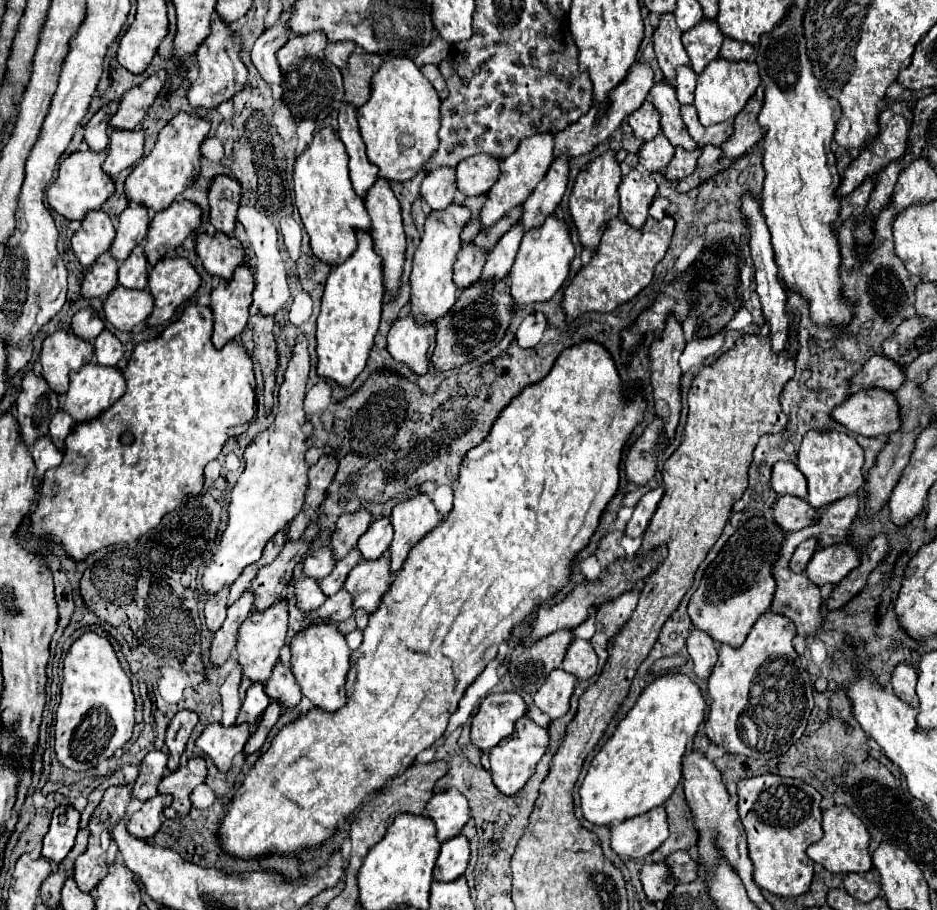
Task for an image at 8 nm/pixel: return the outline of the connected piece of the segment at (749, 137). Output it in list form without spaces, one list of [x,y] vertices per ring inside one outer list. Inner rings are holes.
[[[760,85],[752,99],[746,103],[746,107],[736,115],[734,119],[734,133],[732,137],[722,145],[722,151],[726,157],[742,157],[748,153],[762,137],[764,137],[764,127],[758,125],[758,113],[764,101],[764,87]]]

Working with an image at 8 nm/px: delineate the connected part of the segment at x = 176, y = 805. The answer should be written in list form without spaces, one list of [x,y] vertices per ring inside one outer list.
[[[192,757],[188,765],[178,767],[174,773],[166,775],[158,785],[158,793],[162,795],[170,793],[174,799],[172,805],[164,811],[164,817],[168,819],[186,817],[190,811],[190,793],[204,781],[206,781],[206,763],[202,757]]]

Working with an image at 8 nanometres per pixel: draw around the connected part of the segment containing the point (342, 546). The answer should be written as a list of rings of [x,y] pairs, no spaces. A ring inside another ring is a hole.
[[[364,509],[356,511],[356,513],[346,513],[342,517],[338,517],[336,521],[336,529],[332,533],[332,541],[330,541],[330,549],[334,551],[336,561],[344,559],[358,543],[360,535],[368,529],[372,517],[370,513],[366,513]]]

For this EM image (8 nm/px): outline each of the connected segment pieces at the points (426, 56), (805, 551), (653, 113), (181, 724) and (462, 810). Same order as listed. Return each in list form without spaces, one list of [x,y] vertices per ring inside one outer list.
[[[434,37],[432,43],[430,43],[428,47],[424,47],[424,49],[414,57],[414,63],[416,63],[418,67],[422,67],[422,65],[426,65],[426,63],[438,65],[448,53],[450,53],[450,45],[448,45],[444,39]]]
[[[812,537],[812,539],[806,539],[804,543],[800,543],[800,545],[796,547],[792,559],[790,559],[790,569],[792,569],[794,573],[802,573],[804,567],[806,567],[806,563],[808,563],[810,557],[814,555],[816,547],[818,547],[818,543],[816,543],[814,537]]]
[[[646,101],[638,111],[634,111],[634,115],[628,117],[628,125],[632,127],[638,139],[650,141],[660,133],[660,115],[656,107],[650,101]]]
[[[180,711],[174,715],[174,719],[168,725],[166,731],[166,747],[168,747],[168,769],[174,771],[178,767],[180,755],[186,747],[186,741],[192,733],[192,729],[198,723],[198,715],[192,711]]]
[[[448,789],[428,801],[426,815],[436,825],[438,841],[446,841],[462,831],[462,827],[470,819],[470,807],[466,797],[458,789]]]

